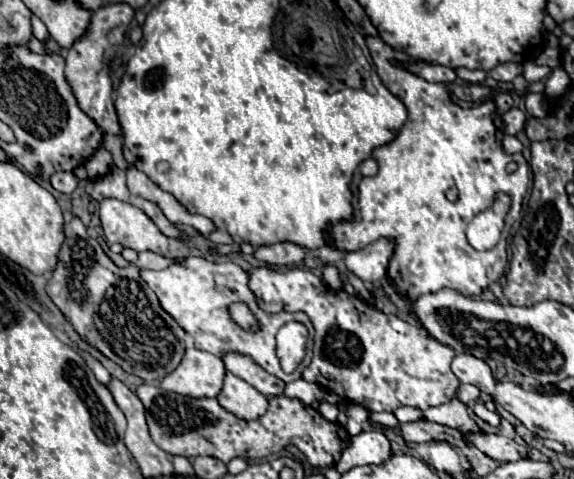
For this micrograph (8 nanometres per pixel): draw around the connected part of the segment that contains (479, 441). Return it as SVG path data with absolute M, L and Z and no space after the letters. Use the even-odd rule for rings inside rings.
M462 432L466 442L476 446L480 452L488 454L494 460L500 462L516 462L522 458L522 448L506 438L506 436L498 436L498 434L486 434L486 432Z

